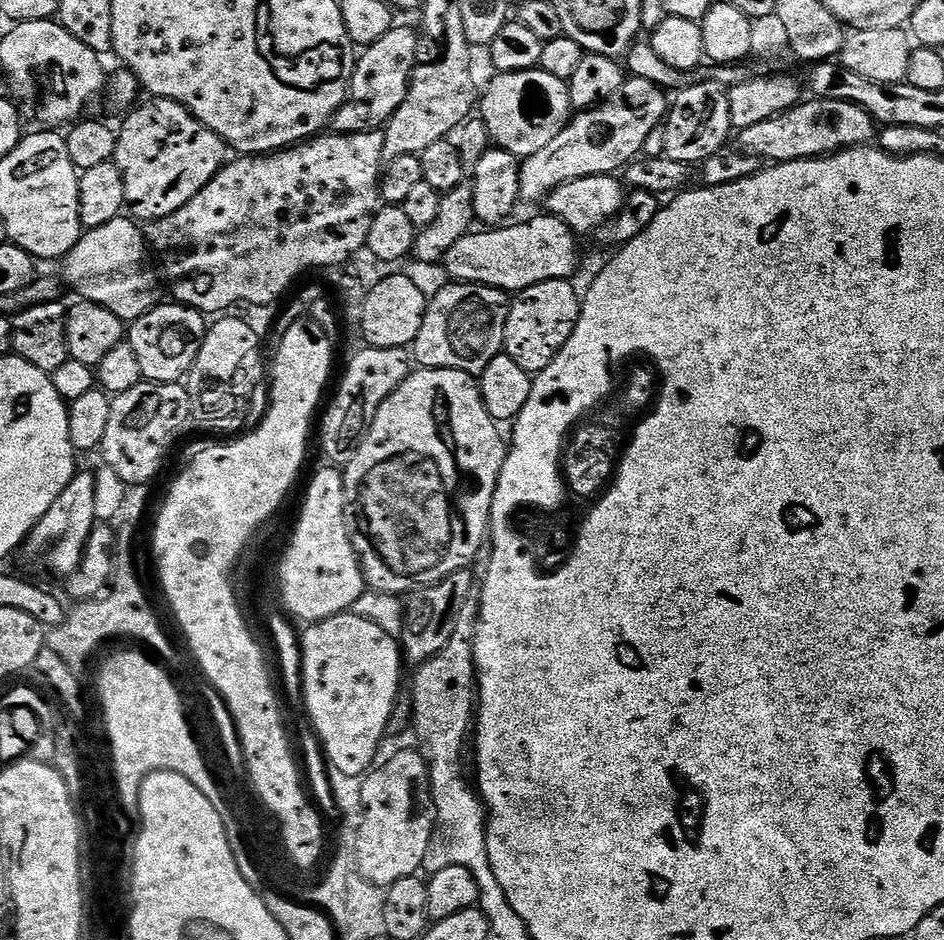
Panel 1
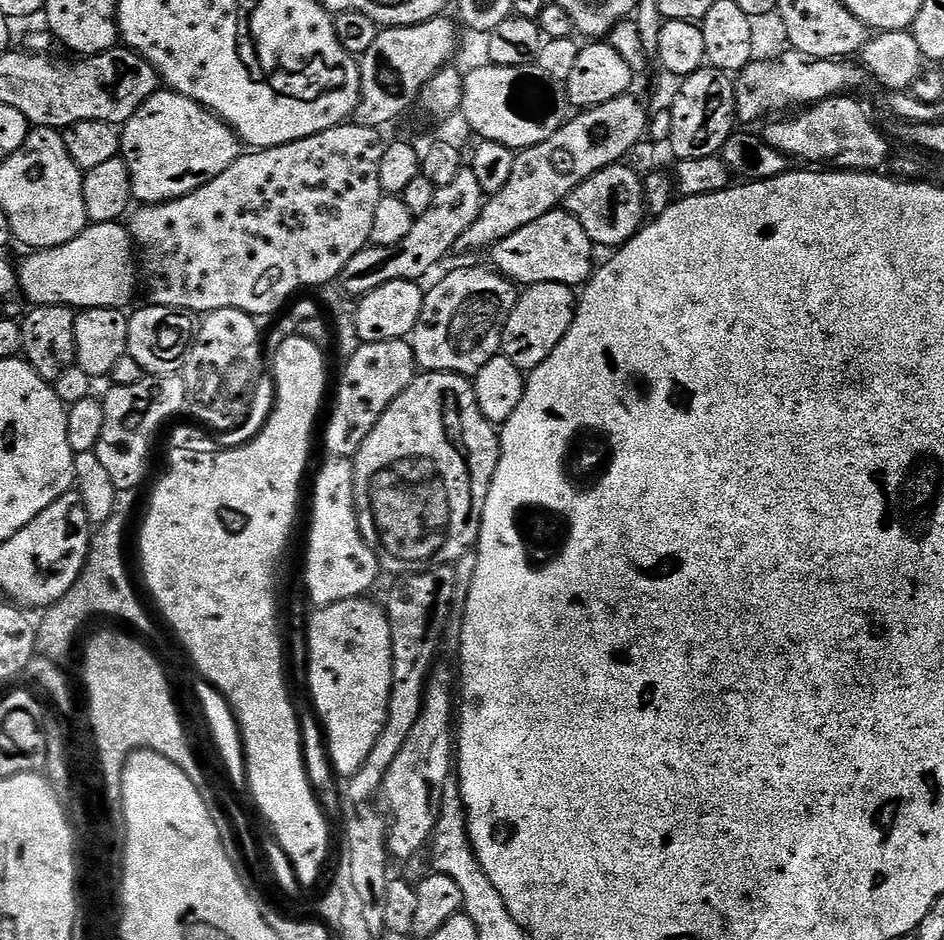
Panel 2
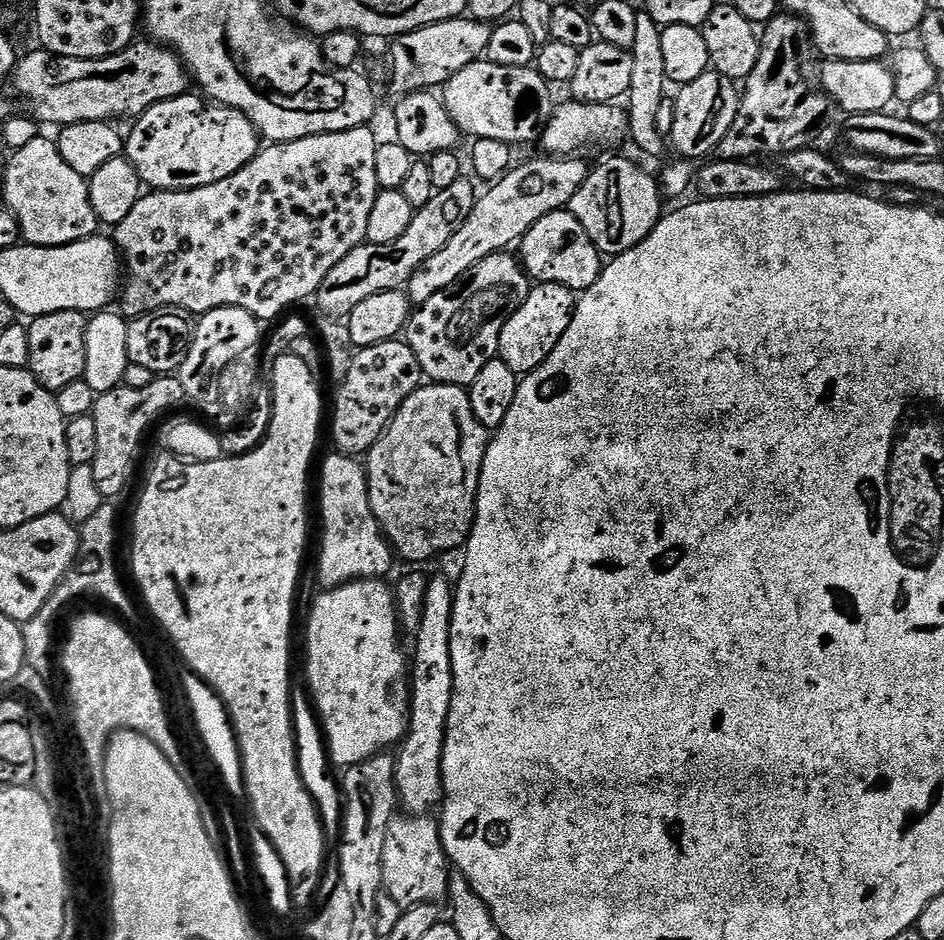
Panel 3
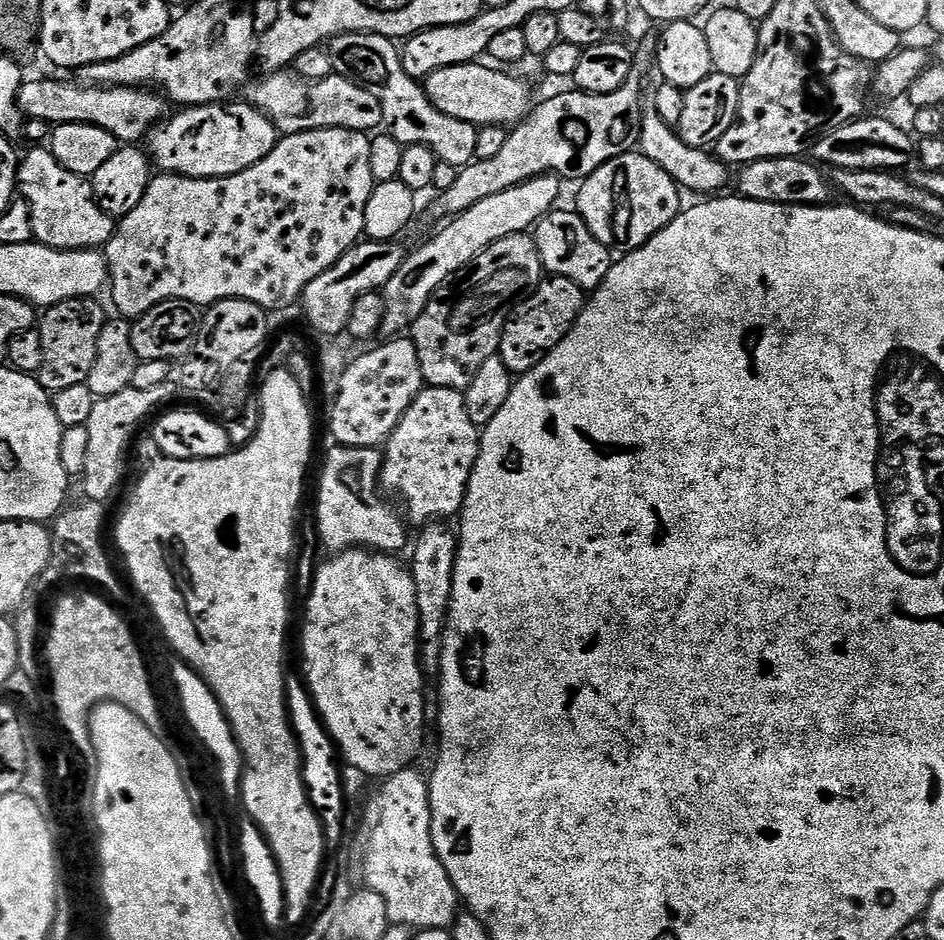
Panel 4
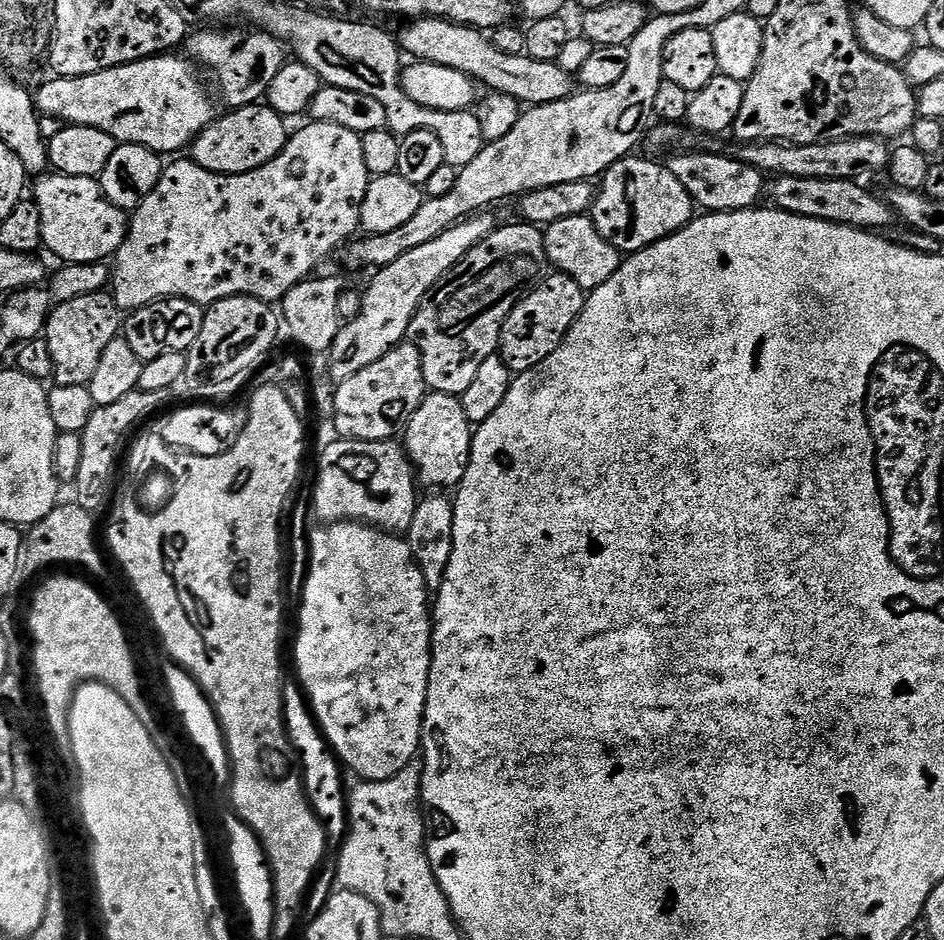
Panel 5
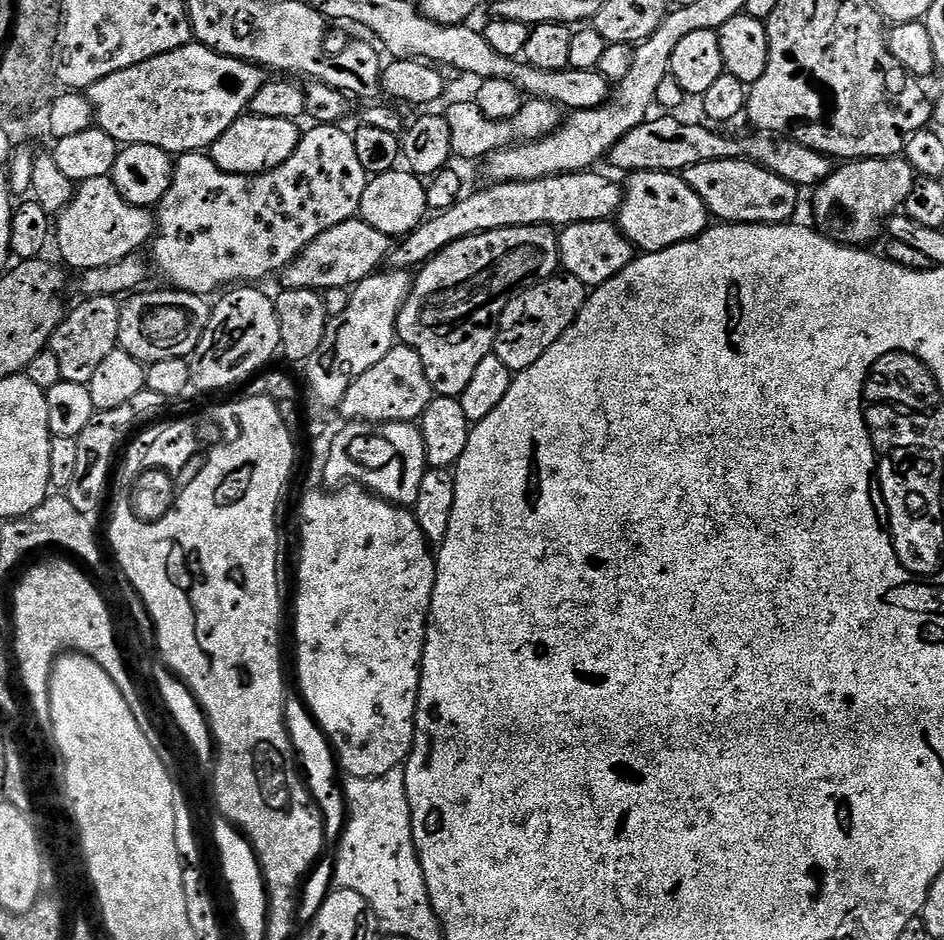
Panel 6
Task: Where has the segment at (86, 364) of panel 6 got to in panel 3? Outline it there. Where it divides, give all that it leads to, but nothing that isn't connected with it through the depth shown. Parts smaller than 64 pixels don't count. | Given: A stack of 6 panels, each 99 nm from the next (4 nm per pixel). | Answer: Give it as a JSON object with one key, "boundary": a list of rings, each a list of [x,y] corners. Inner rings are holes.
{"boundary":[[[58,310],[54,314],[35,317],[27,325],[30,338],[30,362],[27,371],[47,392],[56,393],[70,382],[84,379],[86,370],[86,326],[89,317],[74,310]]]}

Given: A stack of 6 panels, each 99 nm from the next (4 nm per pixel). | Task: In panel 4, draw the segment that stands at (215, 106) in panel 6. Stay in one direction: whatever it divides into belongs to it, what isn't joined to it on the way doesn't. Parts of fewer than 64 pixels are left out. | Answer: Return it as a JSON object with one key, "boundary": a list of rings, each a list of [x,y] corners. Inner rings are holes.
{"boundary":[[[25,79],[18,90],[18,98],[16,99],[16,105],[20,107],[21,117],[28,120],[41,120],[49,126],[57,124],[93,124],[110,134],[114,134],[117,142],[143,141],[148,133],[165,119],[165,97],[155,91],[146,88],[102,88],[99,86],[85,86],[80,82],[75,83],[67,84],[64,80]]]}

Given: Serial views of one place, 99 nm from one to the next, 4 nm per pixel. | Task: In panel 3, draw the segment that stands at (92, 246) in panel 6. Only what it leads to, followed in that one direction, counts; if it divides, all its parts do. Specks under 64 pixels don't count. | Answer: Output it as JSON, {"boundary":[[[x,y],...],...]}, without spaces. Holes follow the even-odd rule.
{"boundary":[[[38,134],[34,142],[15,149],[2,184],[3,203],[18,218],[21,237],[27,243],[53,248],[97,235],[98,221],[94,206],[90,206],[87,179],[66,166],[55,139],[47,140],[44,134]]]}

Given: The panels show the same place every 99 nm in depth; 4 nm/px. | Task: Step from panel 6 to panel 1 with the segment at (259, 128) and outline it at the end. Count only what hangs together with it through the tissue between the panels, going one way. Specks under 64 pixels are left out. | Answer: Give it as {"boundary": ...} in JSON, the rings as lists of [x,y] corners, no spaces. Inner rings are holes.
{"boundary":[[[148,98],[125,116],[128,117],[124,125],[118,128],[114,162],[122,174],[124,203],[130,212],[132,208],[131,215],[137,221],[161,220],[174,214],[174,210],[182,210],[229,159],[230,149],[224,140],[218,138],[214,130],[202,126],[202,122],[178,102]]]}

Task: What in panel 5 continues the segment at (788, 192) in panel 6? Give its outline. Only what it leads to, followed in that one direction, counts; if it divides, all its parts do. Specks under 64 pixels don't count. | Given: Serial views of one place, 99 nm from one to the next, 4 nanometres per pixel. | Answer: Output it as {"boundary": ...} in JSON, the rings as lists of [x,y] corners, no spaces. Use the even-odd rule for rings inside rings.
{"boundary":[[[681,151],[667,157],[666,167],[701,209],[708,212],[737,212],[747,208],[755,208],[761,203],[760,195],[766,192],[765,173],[759,172],[754,166],[736,159],[735,155],[719,156],[716,152]]]}

